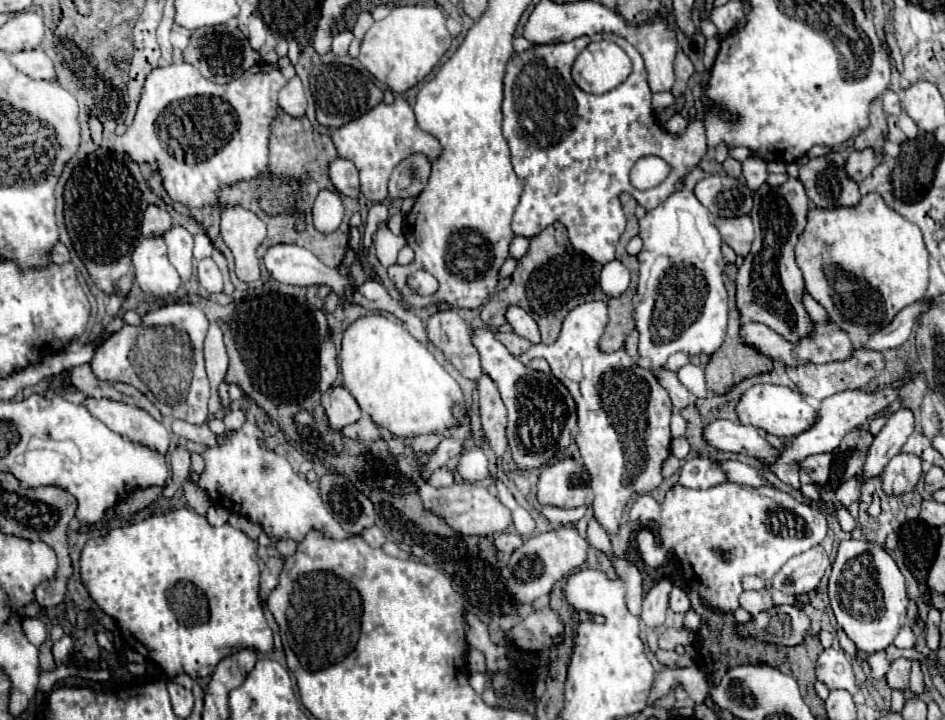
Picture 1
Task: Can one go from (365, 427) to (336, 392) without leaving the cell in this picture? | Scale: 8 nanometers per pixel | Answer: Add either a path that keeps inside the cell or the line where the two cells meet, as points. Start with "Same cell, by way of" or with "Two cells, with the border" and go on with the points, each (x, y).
Two cells, with the border (341, 430), (343, 429), (343, 427), (346, 427), (347, 425), (350, 425), (351, 423), (358, 421), (362, 417), (363, 413)

